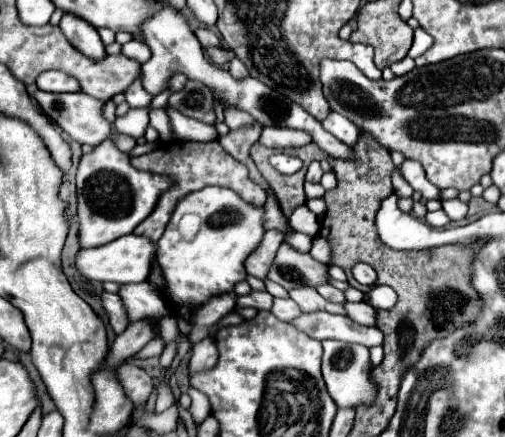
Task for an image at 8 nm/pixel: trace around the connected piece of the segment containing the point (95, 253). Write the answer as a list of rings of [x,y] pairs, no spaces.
[[[123,235],[121,239],[115,239],[107,245],[95,247],[95,249],[81,249],[75,257],[75,267],[79,269],[79,273],[91,281],[113,281],[113,283],[139,283],[145,281],[151,269],[151,261],[153,261],[153,253],[155,253],[155,245],[139,235]]]

